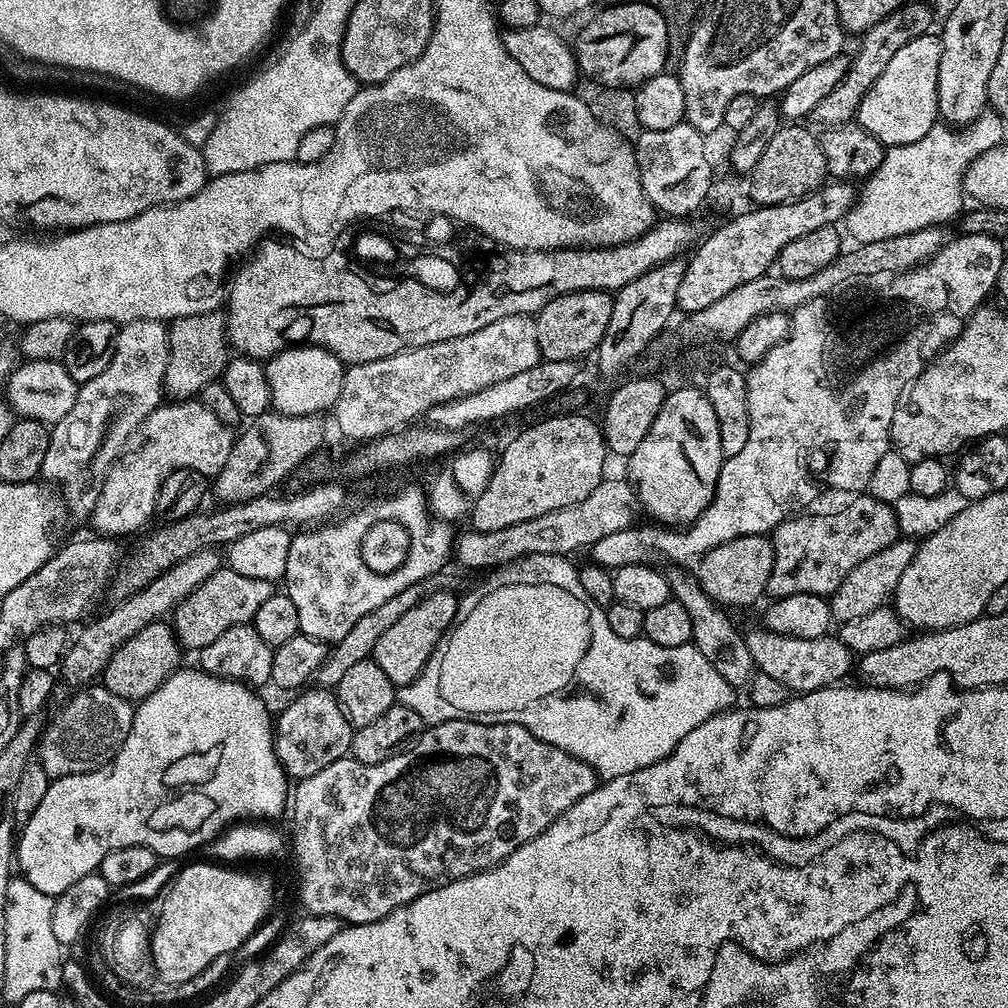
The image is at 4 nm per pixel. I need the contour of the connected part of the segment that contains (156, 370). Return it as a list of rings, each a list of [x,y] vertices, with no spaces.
[[[135,320],[129,324],[119,325],[114,356],[110,359],[106,370],[90,381],[81,383],[74,406],[70,406],[70,414],[66,414],[66,418],[51,425],[50,446],[46,449],[46,459],[42,461],[40,476],[49,485],[55,486],[58,492],[58,487],[60,487],[60,492],[64,495],[64,500],[74,515],[84,516],[84,518],[91,517],[94,506],[98,502],[100,493],[98,481],[101,479],[102,473],[117,459],[118,453],[125,447],[123,444],[131,436],[133,439],[134,434],[139,433],[144,419],[155,408],[160,407],[162,397],[165,395],[164,379],[166,378],[167,361],[168,324],[165,321]]]

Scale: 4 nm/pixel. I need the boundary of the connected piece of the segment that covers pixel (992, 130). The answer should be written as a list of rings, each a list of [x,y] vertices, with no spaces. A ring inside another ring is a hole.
[[[991,110],[984,111],[973,124],[961,127],[957,130],[955,127],[949,126],[943,122],[937,122],[933,128],[926,134],[926,138],[918,138],[918,142],[906,142],[902,146],[891,146],[885,151],[882,158],[882,166],[878,166],[878,170],[874,170],[874,174],[867,177],[863,183],[864,189],[859,189],[855,204],[849,210],[847,216],[844,217],[843,227],[848,227],[848,232],[853,236],[857,245],[869,244],[870,242],[882,242],[888,238],[898,238],[902,234],[914,234],[914,230],[922,230],[923,228],[935,228],[937,226],[947,225],[947,220],[955,221],[961,215],[962,207],[960,203],[966,200],[965,193],[962,191],[964,187],[964,175],[968,172],[968,168],[974,162],[974,158],[978,158],[982,154],[986,154],[986,150],[990,150],[994,146],[1005,143],[1006,136],[1004,136],[1004,128],[1006,128],[1006,121],[1000,117],[996,112]]]

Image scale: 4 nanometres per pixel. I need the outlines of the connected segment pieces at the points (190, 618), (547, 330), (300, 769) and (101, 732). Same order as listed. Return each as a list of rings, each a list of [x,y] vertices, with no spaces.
[[[221,566],[217,572],[210,574],[198,590],[194,590],[182,601],[176,611],[171,613],[170,623],[176,639],[180,641],[185,649],[193,648],[199,650],[210,646],[218,634],[230,630],[230,626],[239,624],[251,624],[254,614],[274,595],[273,581],[262,578],[246,578],[238,574],[234,569]]]
[[[582,290],[562,294],[540,312],[535,313],[534,319],[538,330],[538,346],[541,357],[545,360],[575,360],[580,356],[595,353],[596,347],[602,342],[602,334],[606,334],[606,326],[610,323],[612,296],[598,290]]]
[[[312,686],[307,690],[301,691],[297,696],[300,697],[281,710],[280,717],[278,715],[275,717],[272,749],[276,751],[278,762],[284,767],[285,776],[299,782],[310,778],[310,774],[318,774],[318,770],[326,770],[326,766],[330,766],[330,762],[338,762],[345,759],[352,751],[354,729],[342,714],[340,703],[336,701],[335,691]]]
[[[88,686],[77,692],[80,693],[53,720],[47,721],[38,743],[38,762],[50,778],[101,768],[111,762],[122,742],[126,742],[126,734],[130,734],[134,708],[129,701],[119,700],[103,686]]]

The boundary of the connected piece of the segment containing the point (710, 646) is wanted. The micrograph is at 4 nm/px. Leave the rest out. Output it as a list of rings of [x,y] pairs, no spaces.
[[[672,566],[667,569],[666,575],[672,599],[682,602],[682,606],[686,606],[686,610],[690,613],[692,643],[705,656],[706,662],[710,662],[710,666],[714,666],[714,670],[718,670],[718,674],[722,674],[722,678],[730,682],[733,690],[747,689],[758,669],[748,649],[745,633],[743,631],[740,633],[726,616],[728,614],[704,593],[695,575],[688,573],[687,576],[684,572],[687,571],[683,567]]]

